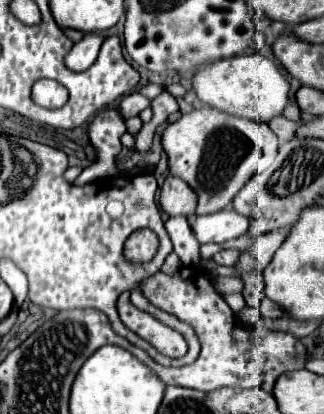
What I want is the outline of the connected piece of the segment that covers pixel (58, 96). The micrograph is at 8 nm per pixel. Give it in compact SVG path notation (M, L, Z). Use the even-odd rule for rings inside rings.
M38 80L32 88L32 100L44 108L60 108L66 102L66 88L54 80Z

